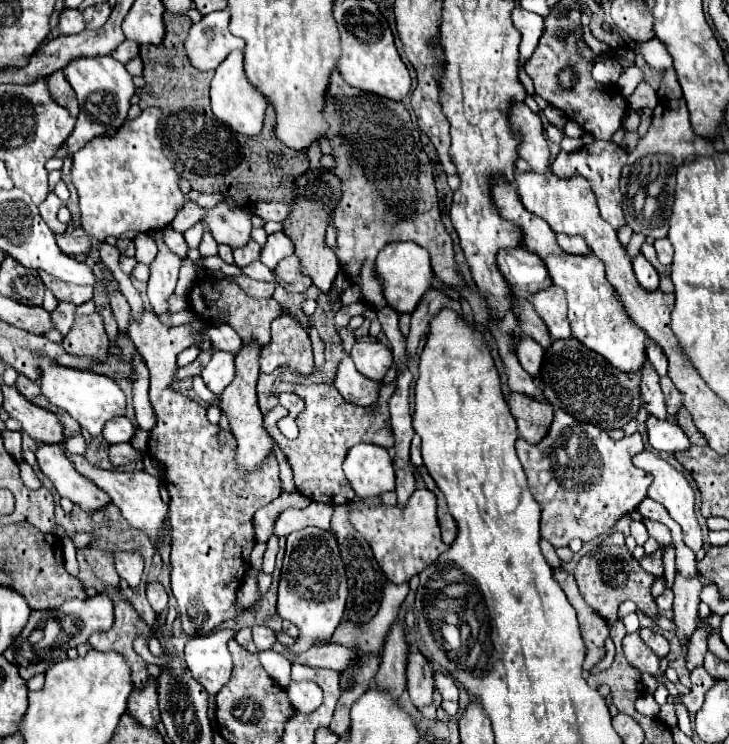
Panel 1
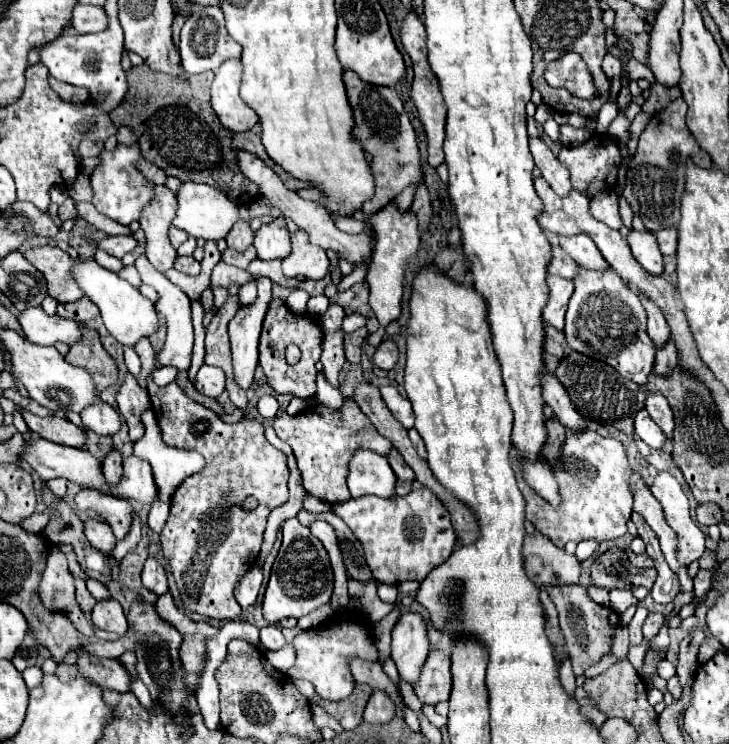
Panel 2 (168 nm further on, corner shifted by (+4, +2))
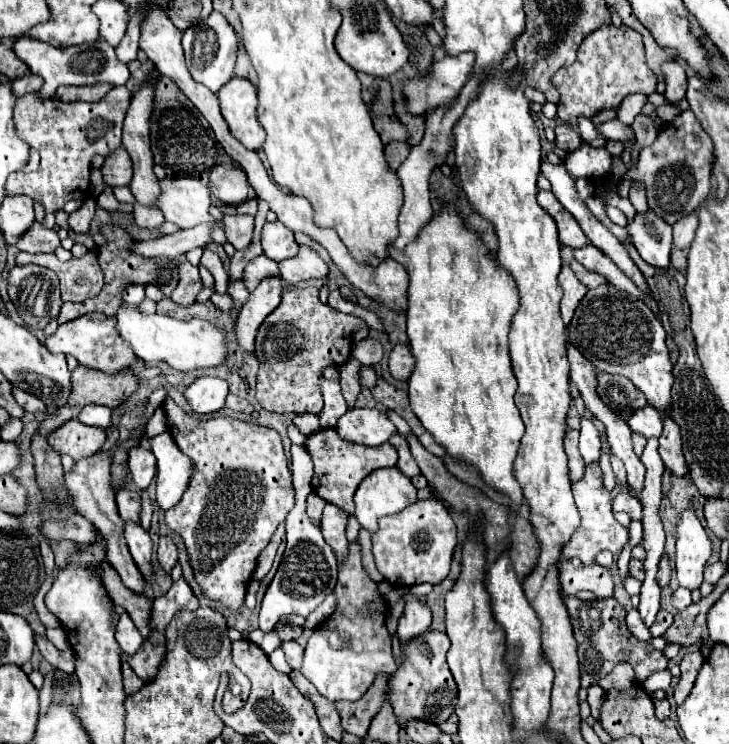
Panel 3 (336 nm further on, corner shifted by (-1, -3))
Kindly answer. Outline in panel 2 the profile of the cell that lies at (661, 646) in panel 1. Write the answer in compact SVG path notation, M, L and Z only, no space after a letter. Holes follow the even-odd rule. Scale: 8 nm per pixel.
M650 613L650 615L646 617L644 625L642 625L642 633L644 633L644 637L646 637L646 639L656 637L662 625L664 625L664 615L660 615L660 613Z

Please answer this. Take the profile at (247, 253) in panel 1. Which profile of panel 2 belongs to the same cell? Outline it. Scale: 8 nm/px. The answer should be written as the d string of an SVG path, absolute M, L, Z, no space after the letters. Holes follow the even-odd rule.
M242 221L236 223L236 227L232 227L232 231L226 235L226 243L230 249L234 251L246 251L254 241L254 231L250 229L248 221Z

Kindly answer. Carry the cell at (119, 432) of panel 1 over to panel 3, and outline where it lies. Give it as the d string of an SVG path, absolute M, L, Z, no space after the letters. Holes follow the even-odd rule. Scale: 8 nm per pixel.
M89 404L79 412L77 420L83 424L89 424L89 426L97 426L97 428L109 428L111 426L111 410L105 406Z

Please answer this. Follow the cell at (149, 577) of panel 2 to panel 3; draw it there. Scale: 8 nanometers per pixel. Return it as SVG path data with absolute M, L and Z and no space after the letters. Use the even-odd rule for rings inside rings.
M161 536L157 558L161 568L165 568L167 572L171 572L171 568L177 564L177 544L169 536Z

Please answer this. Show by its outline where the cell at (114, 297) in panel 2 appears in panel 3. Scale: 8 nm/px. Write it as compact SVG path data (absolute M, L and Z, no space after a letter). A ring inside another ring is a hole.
M123 302L117 312L117 330L121 332L121 336L125 336L125 340L129 340L129 344L145 364L165 362L177 372L221 366L229 354L227 332L209 320L193 318L189 322L183 322L161 314L143 316L137 306L127 306Z

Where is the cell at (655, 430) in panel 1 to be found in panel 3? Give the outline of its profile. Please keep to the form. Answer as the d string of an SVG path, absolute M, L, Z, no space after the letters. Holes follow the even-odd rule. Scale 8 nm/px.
M645 406L637 412L633 412L629 418L627 418L627 424L633 432L639 432L641 436L645 438L651 438L651 436L661 436L661 430L663 430L663 418L661 414L651 408L651 406Z

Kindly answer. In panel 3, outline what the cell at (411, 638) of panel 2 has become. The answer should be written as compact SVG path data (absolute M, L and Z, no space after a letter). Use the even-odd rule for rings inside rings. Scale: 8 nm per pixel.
M409 598L405 604L405 612L399 618L397 634L401 642L409 642L413 636L421 636L421 632L429 630L431 626L431 610L425 602L417 598Z

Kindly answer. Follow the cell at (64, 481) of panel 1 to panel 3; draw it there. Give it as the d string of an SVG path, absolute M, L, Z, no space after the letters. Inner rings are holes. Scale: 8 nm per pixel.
M127 522L125 524L125 538L127 538L129 552L131 552L137 568L141 570L143 578L147 582L151 582L155 570L153 570L153 564L151 564L151 548L153 548L153 544L151 544L149 534L141 526L137 526L133 522Z

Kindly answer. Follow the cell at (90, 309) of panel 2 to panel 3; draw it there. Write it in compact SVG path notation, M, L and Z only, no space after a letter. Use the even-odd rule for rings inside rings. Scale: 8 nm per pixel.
M107 224L107 226L101 228L101 234L105 236L105 244L97 246L97 258L99 258L99 264L101 264L101 268L105 272L105 286L91 300L85 300L85 302L65 302L63 308L61 308L61 314L57 316L59 324L65 324L65 322L75 320L75 318L79 318L83 314L89 314L89 312L103 312L107 316L115 316L119 306L121 306L121 292L127 286L131 286L131 284L141 284L141 286L155 284L157 288L163 290L165 296L169 296L169 292L179 284L177 264L173 260L169 260L169 258L145 258L145 256L139 256L139 254L131 252L131 246L133 246L135 240L121 226Z

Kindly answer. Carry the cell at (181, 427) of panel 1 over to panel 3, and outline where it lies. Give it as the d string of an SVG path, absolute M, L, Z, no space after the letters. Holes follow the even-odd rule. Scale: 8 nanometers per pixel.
M171 398L163 402L163 408L169 420L169 434L173 436L179 450L191 458L193 464L189 486L183 498L165 512L165 522L171 528L171 532L183 538L195 578L205 590L205 596L215 602L221 602L229 610L239 610L253 568L257 564L257 556L261 554L265 544L269 544L269 538L273 536L275 528L285 520L285 516L295 504L291 470L283 452L281 436L273 428L239 422L235 418L195 420L187 416L177 404L173 404Z

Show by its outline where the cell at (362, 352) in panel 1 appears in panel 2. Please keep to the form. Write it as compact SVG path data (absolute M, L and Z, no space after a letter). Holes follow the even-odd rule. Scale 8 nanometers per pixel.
M384 339L380 343L380 347L376 349L374 357L372 357L374 367L380 367L380 369L390 371L396 365L396 361L398 361L398 349L396 349L394 341L392 339Z

